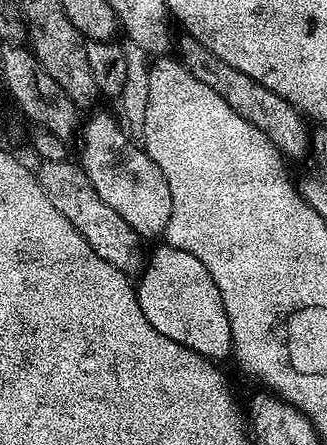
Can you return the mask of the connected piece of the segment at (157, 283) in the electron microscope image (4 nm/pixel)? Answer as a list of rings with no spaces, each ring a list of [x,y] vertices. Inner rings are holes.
[[[163,246],[160,252],[155,252],[152,256],[150,253],[149,259],[138,277],[137,291],[141,310],[145,314],[145,318],[149,318],[149,326],[153,326],[153,330],[161,330],[161,334],[165,334],[165,338],[173,338],[173,342],[181,342],[181,346],[208,358],[232,355],[229,318],[225,314],[221,290],[217,290],[217,282],[213,282],[209,270],[205,270],[205,266],[201,266],[201,262],[197,262],[197,258],[193,258],[193,254],[170,246]]]

